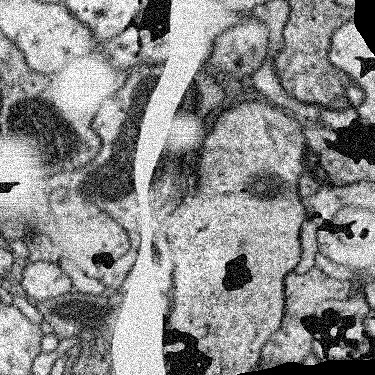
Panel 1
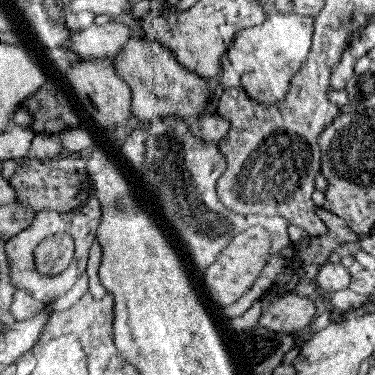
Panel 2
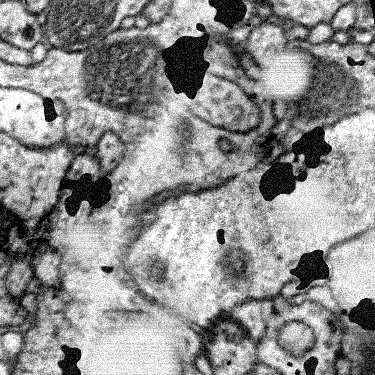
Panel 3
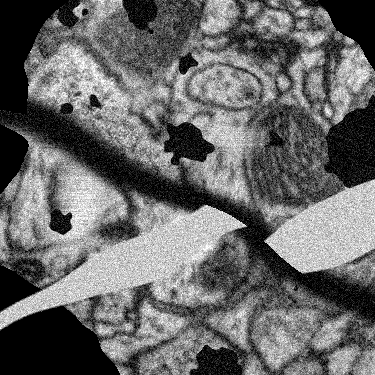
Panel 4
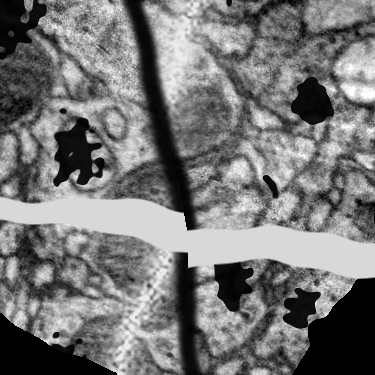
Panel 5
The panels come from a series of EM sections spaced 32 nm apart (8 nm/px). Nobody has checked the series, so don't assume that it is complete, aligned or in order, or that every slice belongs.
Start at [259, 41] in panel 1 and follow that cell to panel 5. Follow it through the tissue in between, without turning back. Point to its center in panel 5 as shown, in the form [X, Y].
[284, 153]

